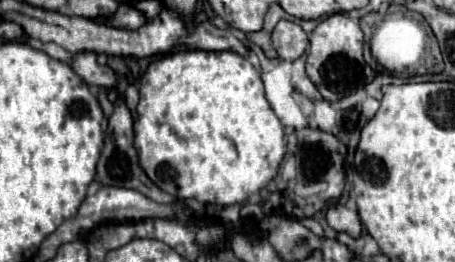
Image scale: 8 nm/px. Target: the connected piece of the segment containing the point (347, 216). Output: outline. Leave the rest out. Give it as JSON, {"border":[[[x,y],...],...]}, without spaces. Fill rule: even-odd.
{"border":[[[332,204],[328,208],[328,212],[326,212],[326,222],[336,232],[348,232],[354,238],[358,238],[360,232],[362,232],[362,224],[360,224],[358,212],[350,210],[344,204]]]}

